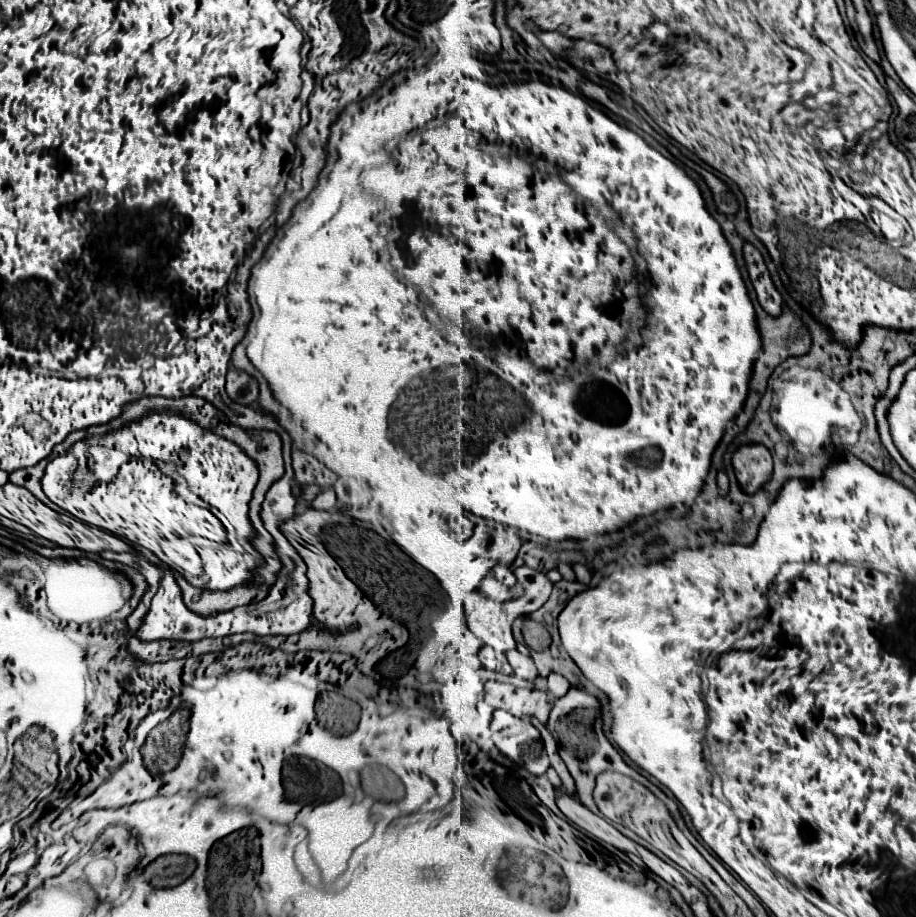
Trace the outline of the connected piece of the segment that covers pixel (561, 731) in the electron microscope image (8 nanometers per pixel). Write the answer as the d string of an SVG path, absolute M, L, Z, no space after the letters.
M571 688L563 698L559 698L551 712L549 712L549 722L547 726L551 728L551 732L557 734L557 746L559 746L559 754L563 758L563 762L567 764L567 770L571 772L575 786L577 786L577 800L589 808L591 812L597 812L597 806L593 802L593 786L595 786L595 778L597 774L605 772L605 770L613 770L619 774L627 774L637 782L643 782L649 790L659 790L655 784L651 784L645 776L641 776L637 770L633 770L631 766L627 766L623 762L623 756L611 746L611 742L605 738L603 728L601 728L601 720L599 720L599 704L595 700L595 696L585 694L579 688Z

